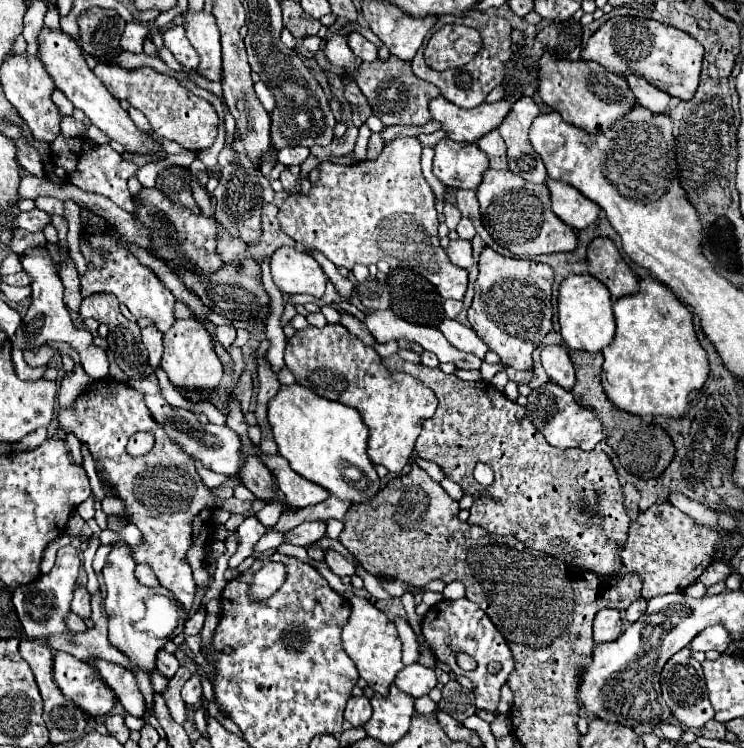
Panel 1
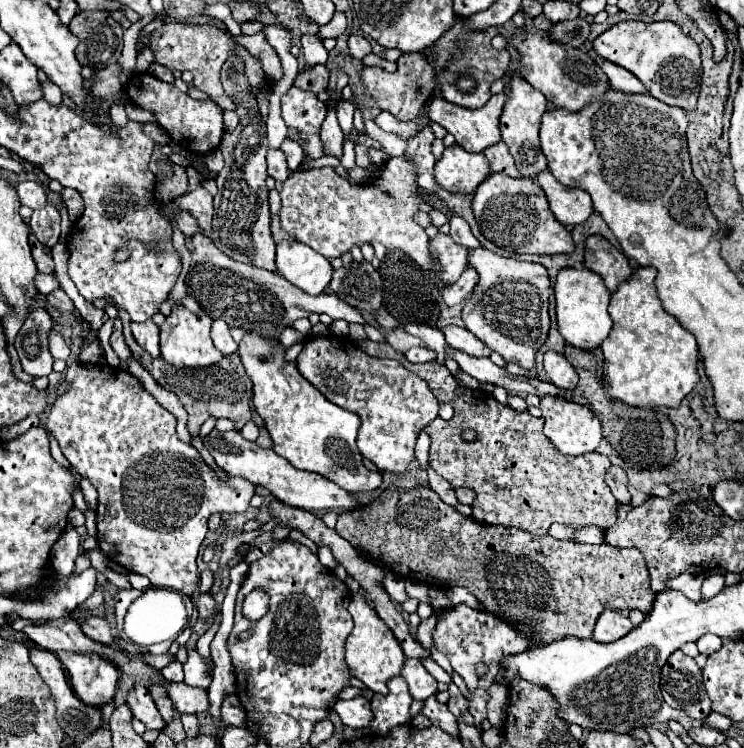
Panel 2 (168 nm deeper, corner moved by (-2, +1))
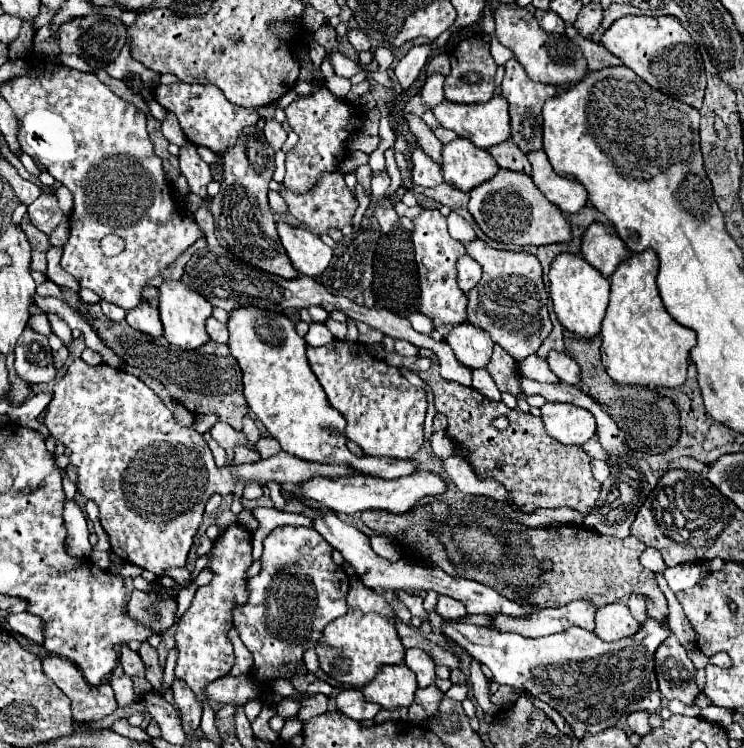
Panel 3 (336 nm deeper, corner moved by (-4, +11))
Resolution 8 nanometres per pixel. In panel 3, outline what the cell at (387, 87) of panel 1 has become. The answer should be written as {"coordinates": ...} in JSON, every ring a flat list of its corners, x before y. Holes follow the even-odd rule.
{"coordinates":[[415,144,409,152,411,156,411,174,413,174,413,184,419,186,437,186,443,182,441,166,427,156,419,144]]}

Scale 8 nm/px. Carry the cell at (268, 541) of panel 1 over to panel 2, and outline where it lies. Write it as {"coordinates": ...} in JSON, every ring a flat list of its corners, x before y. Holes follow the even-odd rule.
{"coordinates":[[241,560,239,564,235,564,231,568,231,584,225,590,225,600,221,606,221,628,215,634,213,642,211,642,211,658,213,658,213,682,209,686,209,714,213,716,213,724,217,726,217,730,223,730,225,724,219,718,219,710,221,710,221,702,227,694,235,692,235,674,233,674,233,664,231,664,231,654,227,654,227,638,231,634,233,628,233,606,235,606,235,598,243,580,243,574,247,572,249,564,245,560]]}

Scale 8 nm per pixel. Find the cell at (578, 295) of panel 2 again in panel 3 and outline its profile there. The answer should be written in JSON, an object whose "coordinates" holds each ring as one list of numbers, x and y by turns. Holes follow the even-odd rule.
{"coordinates":[[559,254,551,262,549,280,551,280,553,308,559,322,569,332,575,332,581,338,593,338,595,334,599,334,599,326,605,318,609,302,609,280,603,278,603,274,597,272,597,268,585,262,583,256,579,254]]}

